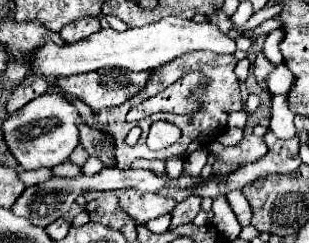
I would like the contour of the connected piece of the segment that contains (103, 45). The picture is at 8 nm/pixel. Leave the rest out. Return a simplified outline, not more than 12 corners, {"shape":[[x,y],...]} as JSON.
{"shape":[[183,17],[75,45],[47,43],[31,69],[69,77],[157,69],[189,51],[235,53],[213,23]]}

